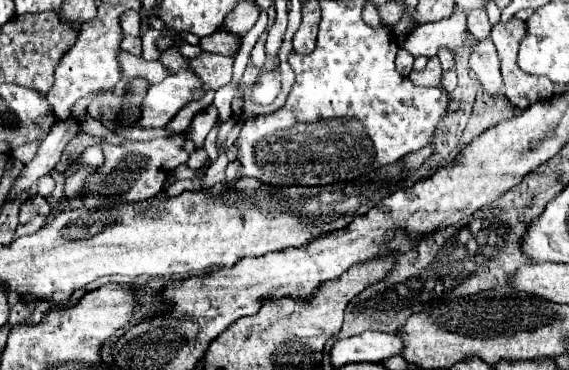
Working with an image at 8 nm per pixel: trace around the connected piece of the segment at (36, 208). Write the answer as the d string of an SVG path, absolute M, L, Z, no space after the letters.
M35 196L35 198L27 200L25 204L21 204L19 222L21 222L21 224L27 224L27 222L29 222L33 216L37 216L37 214L43 214L43 216L51 214L51 206L47 206L45 198L41 198L41 196Z

